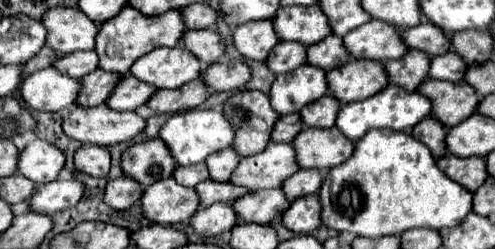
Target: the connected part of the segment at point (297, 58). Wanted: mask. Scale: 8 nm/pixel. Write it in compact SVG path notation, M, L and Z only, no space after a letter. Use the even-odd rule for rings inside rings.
M281 41L267 57L267 65L275 75L293 71L295 67L301 67L305 63L307 63L307 47L303 43L293 41Z

